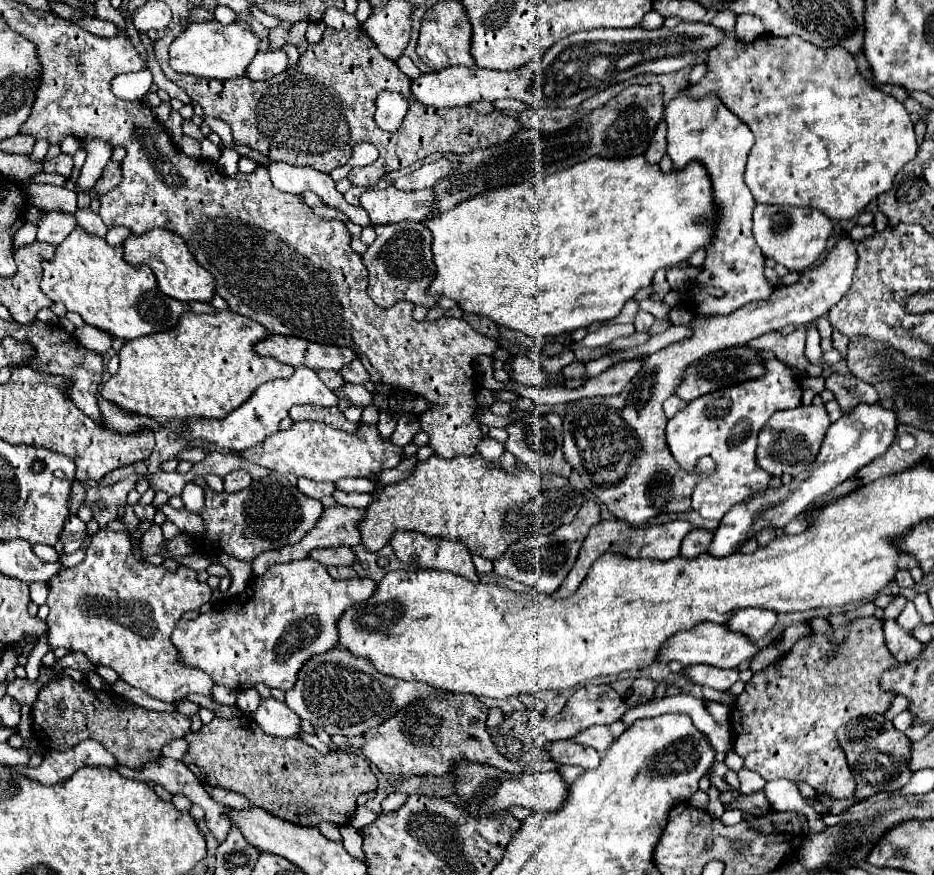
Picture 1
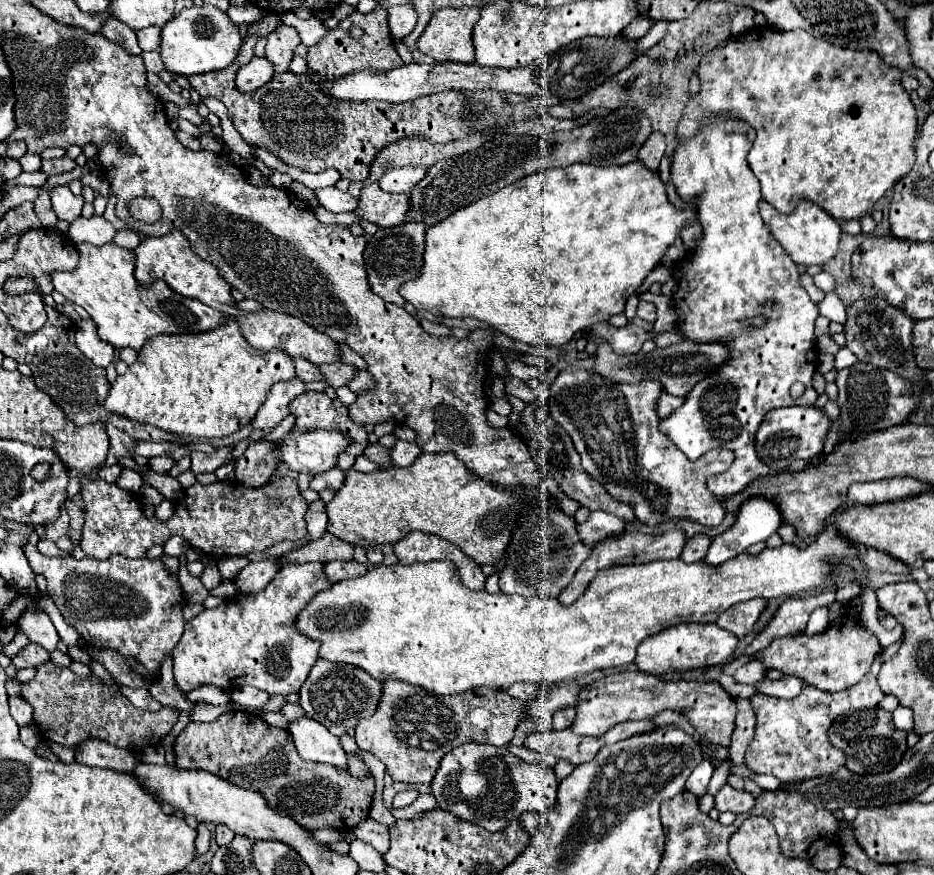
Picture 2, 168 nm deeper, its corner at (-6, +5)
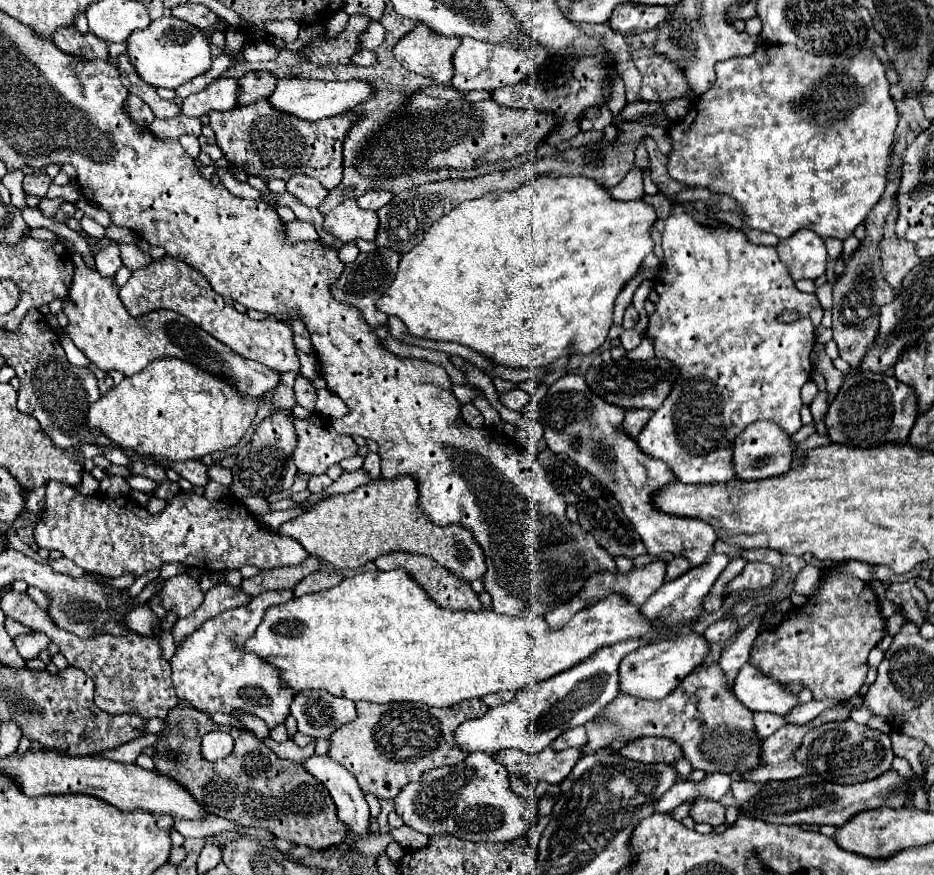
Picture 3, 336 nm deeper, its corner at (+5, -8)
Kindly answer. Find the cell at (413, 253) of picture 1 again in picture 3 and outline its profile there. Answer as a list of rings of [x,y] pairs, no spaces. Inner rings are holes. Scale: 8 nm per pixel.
[[[378,247],[374,253],[360,253],[356,257],[356,261],[346,263],[344,273],[340,275],[338,283],[332,285],[332,295],[336,301],[354,305],[362,311],[364,319],[372,325],[372,327],[382,327],[388,321],[388,315],[384,315],[378,307],[376,301],[384,295],[384,291],[388,289],[388,285],[392,285],[392,281],[396,279],[396,271],[398,271],[398,263],[400,263],[400,253],[388,247]]]

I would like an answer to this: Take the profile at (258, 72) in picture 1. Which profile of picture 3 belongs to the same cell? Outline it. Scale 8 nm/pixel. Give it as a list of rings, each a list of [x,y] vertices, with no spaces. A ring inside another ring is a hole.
[[[218,77],[206,89],[184,99],[182,113],[186,117],[202,117],[208,111],[230,111],[238,105],[240,81],[234,77]]]

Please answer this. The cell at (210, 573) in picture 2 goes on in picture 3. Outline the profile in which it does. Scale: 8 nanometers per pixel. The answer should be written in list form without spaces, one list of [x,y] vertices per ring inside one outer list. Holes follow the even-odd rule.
[[[184,573],[184,575],[176,575],[172,579],[166,579],[166,583],[160,591],[160,597],[162,597],[162,605],[168,611],[174,611],[178,617],[188,617],[200,607],[204,593],[202,593],[198,581],[194,577],[190,577],[188,573]]]

